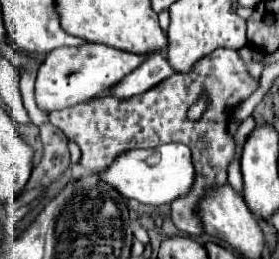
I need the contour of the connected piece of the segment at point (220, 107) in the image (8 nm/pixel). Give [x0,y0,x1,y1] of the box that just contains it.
[49,48,259,236]

